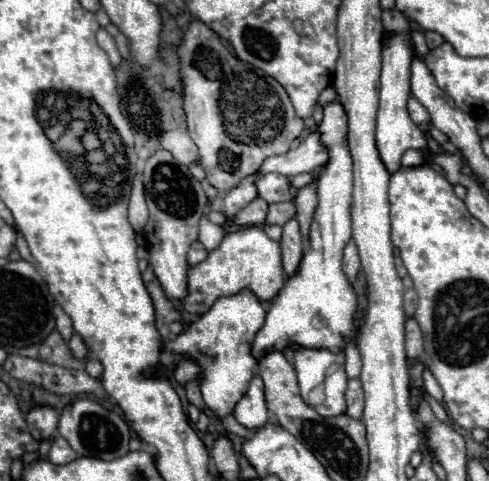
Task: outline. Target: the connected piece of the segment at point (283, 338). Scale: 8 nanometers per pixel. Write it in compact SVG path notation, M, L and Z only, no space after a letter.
M338 102L324 108L324 120L318 126L318 132L330 150L330 160L318 180L318 208L310 226L308 248L300 262L298 274L288 278L280 294L272 300L266 322L254 338L252 354L256 358L264 356L272 348L284 350L288 344L300 344L304 348L328 348L338 352L344 348L346 340L356 338L352 326L356 294L342 272L342 250L352 238L352 160L346 146L346 114Z

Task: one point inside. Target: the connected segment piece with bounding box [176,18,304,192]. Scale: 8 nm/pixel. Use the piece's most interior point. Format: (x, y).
(226, 100)

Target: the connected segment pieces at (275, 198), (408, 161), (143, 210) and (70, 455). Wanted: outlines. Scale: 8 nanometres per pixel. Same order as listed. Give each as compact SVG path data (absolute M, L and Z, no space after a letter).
M274 172L272 174L258 174L254 184L258 190L258 198L262 198L268 204L294 198L294 190L292 190L290 180L286 176L280 176Z
M408 150L402 158L402 168L414 168L424 164L424 154L420 150Z
M138 174L132 186L130 194L130 204L128 204L128 220L136 232L140 232L148 220L148 206L144 200L144 186L142 186L142 176Z
M56 436L52 440L52 448L50 448L50 454L48 454L48 460L52 464L68 464L68 462L72 462L76 458L78 458L78 454L72 452L70 444L62 436Z

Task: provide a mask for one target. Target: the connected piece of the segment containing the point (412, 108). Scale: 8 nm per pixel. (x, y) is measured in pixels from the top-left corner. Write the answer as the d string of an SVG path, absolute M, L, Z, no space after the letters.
M414 96L408 98L408 114L410 114L410 118L412 118L418 126L424 126L424 124L430 122L430 116L428 116L426 108L424 108Z

